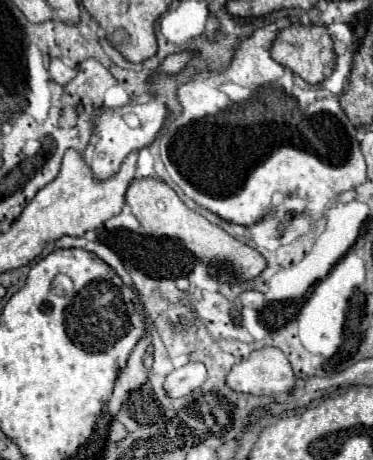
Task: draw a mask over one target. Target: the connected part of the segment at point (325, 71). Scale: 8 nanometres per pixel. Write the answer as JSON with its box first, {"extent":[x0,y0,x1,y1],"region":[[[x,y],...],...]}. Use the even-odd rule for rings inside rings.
{"extent":[270,24,336,84],"region":[[[290,24],[288,28],[278,30],[278,34],[270,46],[270,54],[278,64],[290,68],[294,74],[298,74],[300,78],[304,78],[310,84],[318,84],[326,76],[330,76],[334,70],[334,64],[336,64],[332,38],[328,34],[326,26],[322,26],[322,24],[308,24],[308,26]]]}

